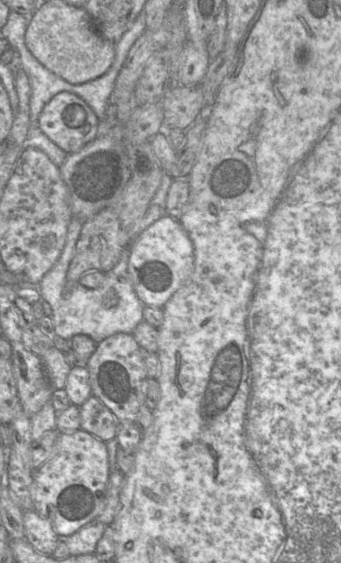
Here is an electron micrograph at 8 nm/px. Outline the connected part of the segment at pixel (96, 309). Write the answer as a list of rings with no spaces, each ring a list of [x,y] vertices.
[[[72,218],[61,255],[54,266],[43,276],[38,287],[42,299],[52,307],[55,335],[64,339],[71,339],[77,334],[85,334],[98,344],[105,338],[117,333],[132,334],[136,326],[143,321],[144,305],[135,292],[128,272],[129,251],[123,251],[117,264],[105,272],[102,285],[95,289],[84,287],[79,281],[67,281],[67,270],[75,254],[82,226],[83,221]]]

